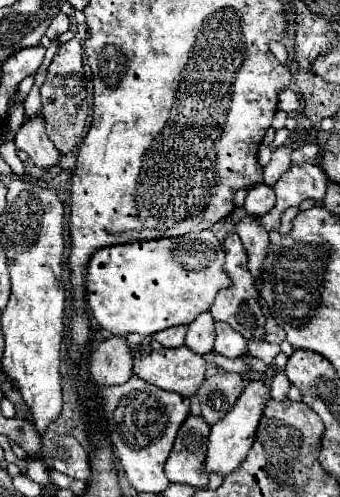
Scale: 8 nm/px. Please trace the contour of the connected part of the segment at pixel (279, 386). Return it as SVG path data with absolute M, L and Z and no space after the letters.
M277 368L275 370L275 380L273 380L273 392L271 392L273 398L275 400L285 400L289 388L291 388L291 382L289 382L285 370L283 368Z

